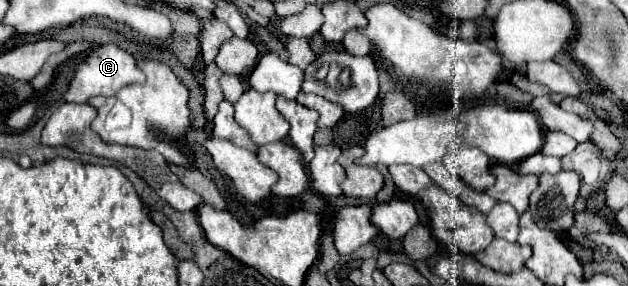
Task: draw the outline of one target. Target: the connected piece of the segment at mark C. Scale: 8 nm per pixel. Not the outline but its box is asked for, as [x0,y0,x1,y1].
[66,42,144,102]

